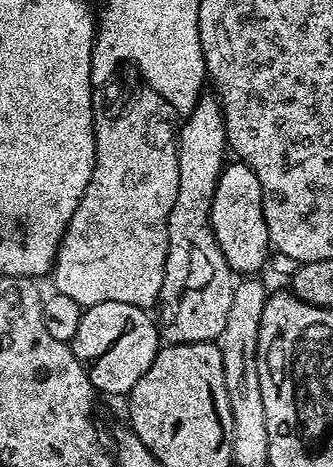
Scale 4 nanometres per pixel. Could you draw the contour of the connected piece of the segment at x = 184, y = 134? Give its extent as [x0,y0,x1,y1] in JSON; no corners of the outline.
[159,95,235,345]

